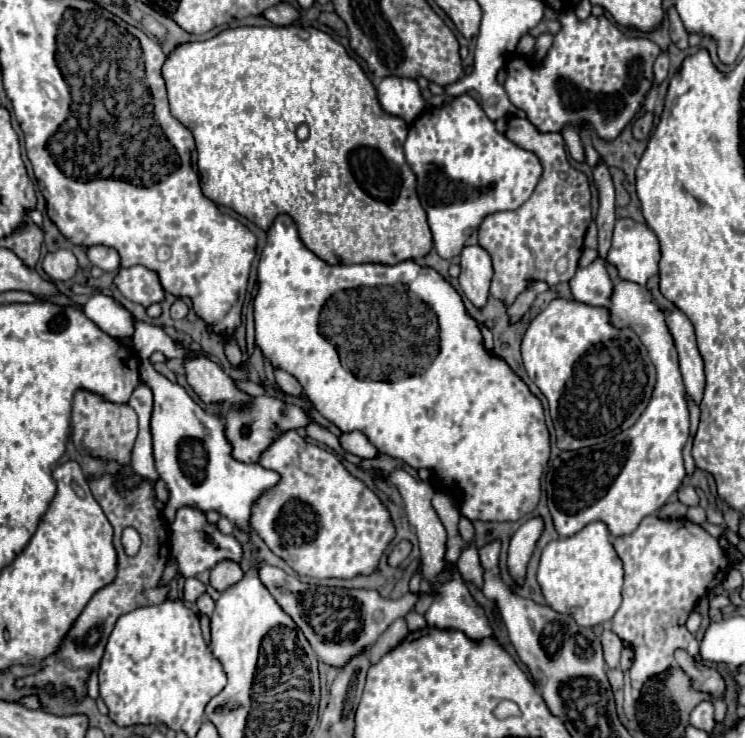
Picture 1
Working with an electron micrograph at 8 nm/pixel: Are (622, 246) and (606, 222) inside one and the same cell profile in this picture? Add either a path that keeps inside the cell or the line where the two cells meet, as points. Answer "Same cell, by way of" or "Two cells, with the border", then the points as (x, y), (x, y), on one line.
Two cells, with the border (618, 218), (616, 219), (607, 260), (618, 270), (618, 275), (622, 279)

